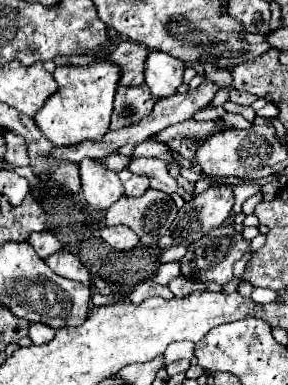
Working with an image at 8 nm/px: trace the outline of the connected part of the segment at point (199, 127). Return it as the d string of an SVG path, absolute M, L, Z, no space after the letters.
M189 119L189 121L181 121L179 125L171 125L171 127L163 129L159 135L149 137L149 139L151 141L161 141L161 143L169 143L173 139L195 139L195 141L201 141L207 135L215 133L215 131L219 131L215 121L195 121L195 119Z

